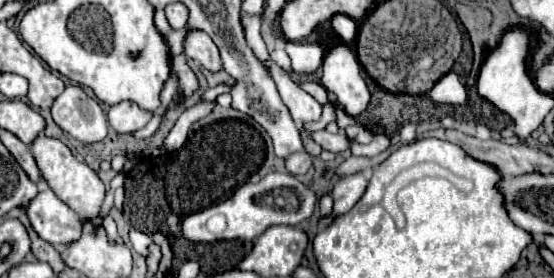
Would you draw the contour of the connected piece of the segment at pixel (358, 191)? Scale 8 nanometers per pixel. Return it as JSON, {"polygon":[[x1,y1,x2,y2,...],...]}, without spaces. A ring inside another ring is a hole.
{"polygon":[[353,173,337,179,333,187,333,211,319,219,319,225,331,225,339,215,345,215,365,193,367,179,363,173]]}

